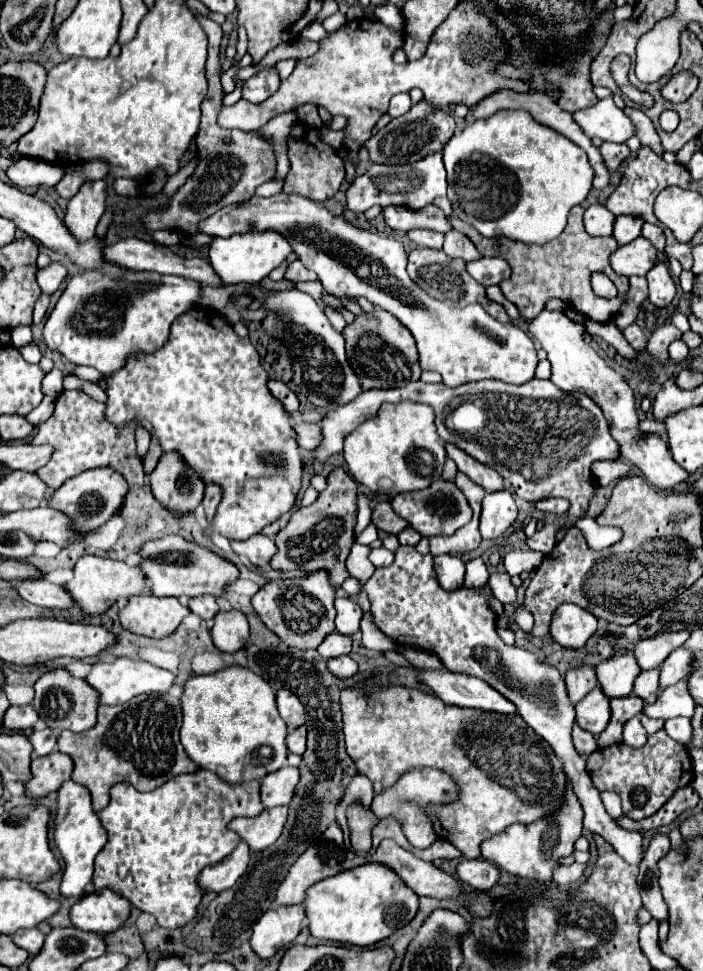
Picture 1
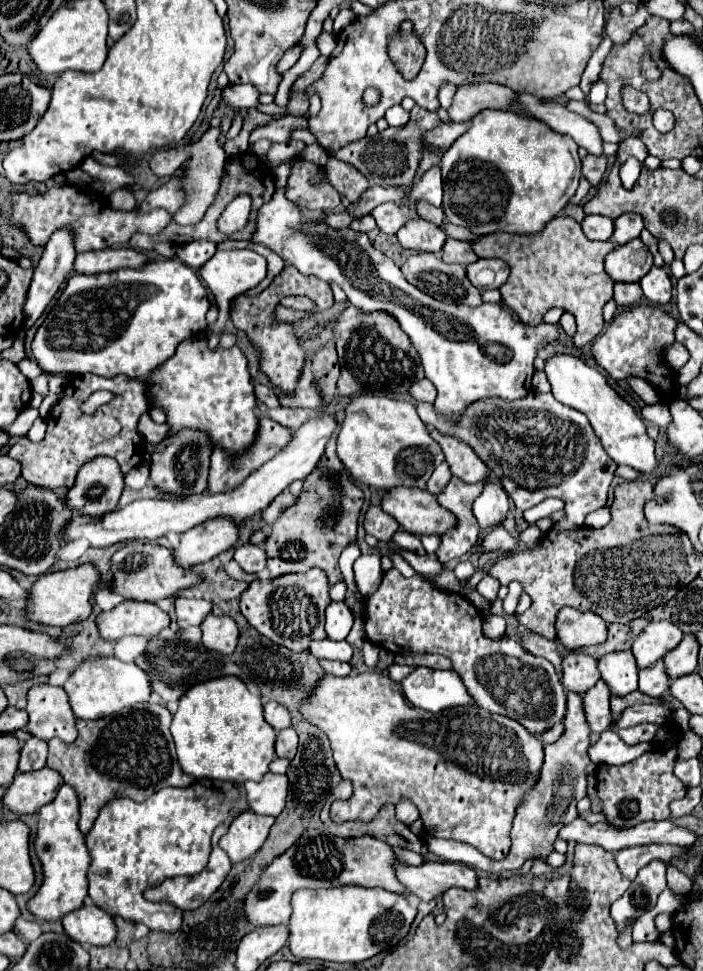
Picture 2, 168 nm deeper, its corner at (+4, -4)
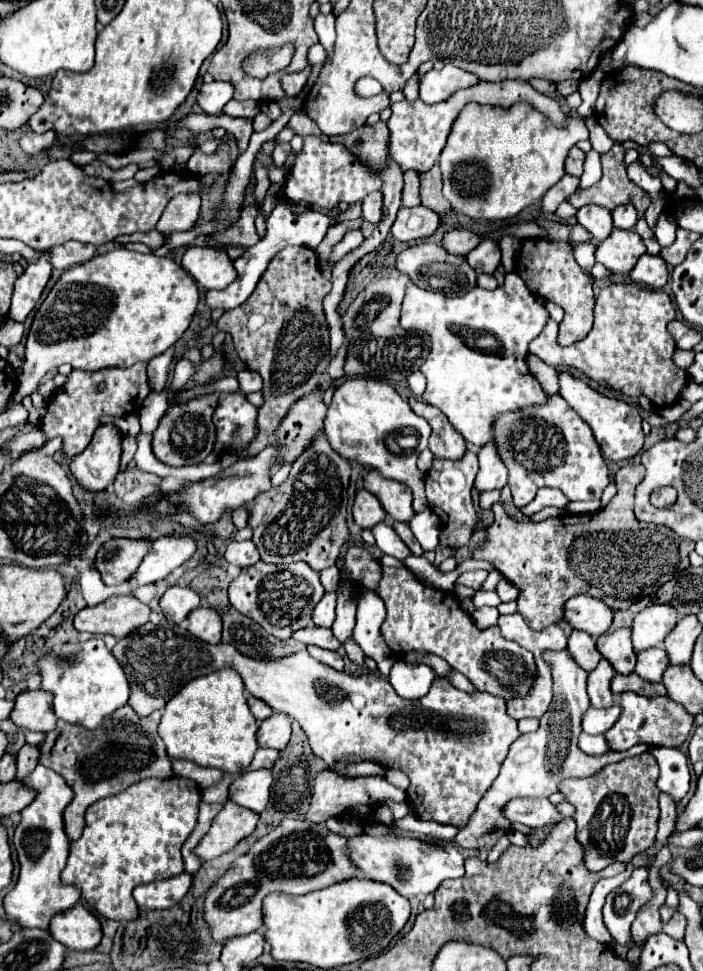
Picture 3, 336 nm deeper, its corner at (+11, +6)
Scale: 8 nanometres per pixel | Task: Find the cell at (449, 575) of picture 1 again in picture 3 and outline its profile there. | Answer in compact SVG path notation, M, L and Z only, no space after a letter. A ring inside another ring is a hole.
M379 522L371 528L375 540L377 540L377 548L383 554L395 556L399 560L405 560L409 556L409 548L403 544L403 540L389 528L389 522Z

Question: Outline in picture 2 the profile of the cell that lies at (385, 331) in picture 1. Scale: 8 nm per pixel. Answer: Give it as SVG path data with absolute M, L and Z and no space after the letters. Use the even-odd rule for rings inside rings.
M354 306L346 308L336 320L334 340L340 360L338 390L342 396L380 394L394 400L404 400L408 398L410 386L424 378L420 358L416 356L408 336L402 332L396 318L386 312L366 314Z

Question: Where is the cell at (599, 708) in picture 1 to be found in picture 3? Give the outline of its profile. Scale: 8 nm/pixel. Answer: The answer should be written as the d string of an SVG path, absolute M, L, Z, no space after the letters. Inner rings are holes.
M605 658L589 674L587 690L589 690L589 698L591 698L591 706L593 708L609 708L609 706L615 704L613 702L613 692L609 688L613 676L615 676L615 670Z

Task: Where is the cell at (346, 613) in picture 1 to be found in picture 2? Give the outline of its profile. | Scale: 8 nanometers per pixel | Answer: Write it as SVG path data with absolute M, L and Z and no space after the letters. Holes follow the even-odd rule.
M332 602L326 608L326 634L332 640L344 640L352 628L352 612L344 602Z

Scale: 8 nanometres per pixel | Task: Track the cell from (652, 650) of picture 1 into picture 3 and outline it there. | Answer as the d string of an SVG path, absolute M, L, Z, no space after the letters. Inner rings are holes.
M653 604L641 610L633 620L633 648L635 652L661 646L665 636L675 628L677 612L671 604Z

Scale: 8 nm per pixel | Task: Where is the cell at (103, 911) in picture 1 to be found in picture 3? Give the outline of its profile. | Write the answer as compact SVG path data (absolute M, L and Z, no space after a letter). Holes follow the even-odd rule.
M81 904L53 916L49 934L67 950L93 950L101 942L99 920Z

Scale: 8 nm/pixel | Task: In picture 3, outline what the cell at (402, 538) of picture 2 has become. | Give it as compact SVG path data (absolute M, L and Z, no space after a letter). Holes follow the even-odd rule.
M393 522L393 530L395 530L395 532L399 534L399 538L409 546L409 550L411 550L413 556L421 556L421 554L423 554L423 548L421 548L419 542L415 540L409 524L405 524L405 522Z

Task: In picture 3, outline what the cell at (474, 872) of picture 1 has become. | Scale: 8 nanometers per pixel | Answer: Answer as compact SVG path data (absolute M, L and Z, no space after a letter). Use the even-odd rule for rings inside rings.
M357 834L349 838L349 860L369 880L385 882L401 896L411 898L419 894L431 894L447 878L461 878L465 874L463 856L455 844L429 844L419 838L405 836L369 836Z

